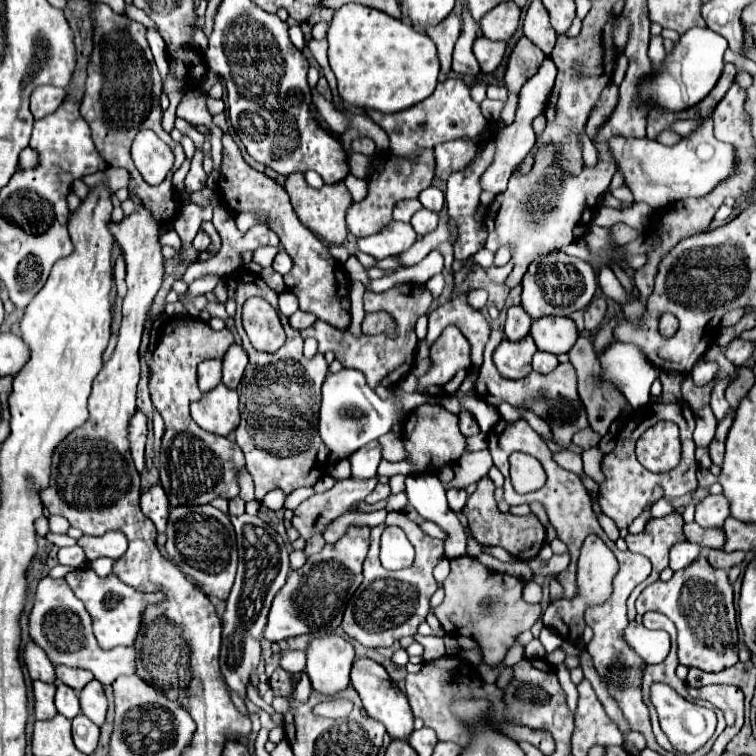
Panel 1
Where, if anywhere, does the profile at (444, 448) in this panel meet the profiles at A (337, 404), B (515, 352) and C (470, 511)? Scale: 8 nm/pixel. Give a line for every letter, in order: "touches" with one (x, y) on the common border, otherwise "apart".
A: touches (419, 405)
B: apart
C: apart

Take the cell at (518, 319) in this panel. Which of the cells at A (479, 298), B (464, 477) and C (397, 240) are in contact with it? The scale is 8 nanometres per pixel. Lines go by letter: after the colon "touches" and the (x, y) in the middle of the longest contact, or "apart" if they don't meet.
A: apart
B: apart
C: apart

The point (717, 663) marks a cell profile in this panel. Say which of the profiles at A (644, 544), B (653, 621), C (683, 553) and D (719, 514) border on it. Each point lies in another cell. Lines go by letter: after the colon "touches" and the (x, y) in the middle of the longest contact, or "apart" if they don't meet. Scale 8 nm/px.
A: touches (641, 592)
B: touches (664, 615)
C: touches (690, 564)
D: apart

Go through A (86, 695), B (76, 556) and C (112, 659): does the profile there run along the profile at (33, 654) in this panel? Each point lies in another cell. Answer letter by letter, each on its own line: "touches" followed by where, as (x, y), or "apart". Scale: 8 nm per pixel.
A: apart
B: apart
C: touches (44, 651)

